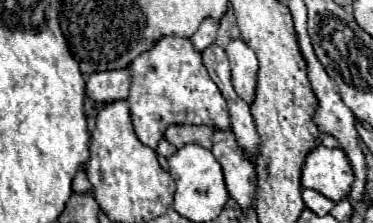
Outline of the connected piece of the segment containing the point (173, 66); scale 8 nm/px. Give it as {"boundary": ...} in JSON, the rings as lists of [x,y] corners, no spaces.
{"boundary":[[[162,38],[158,40],[148,52],[140,54],[132,64],[130,64],[130,96],[128,96],[128,106],[130,106],[130,118],[134,132],[138,140],[150,148],[158,146],[158,140],[164,136],[166,128],[172,124],[206,124],[214,128],[228,128],[230,126],[230,114],[228,106],[224,102],[224,96],[220,94],[218,86],[208,78],[208,70],[204,68],[202,56],[192,48],[188,38]]]}

